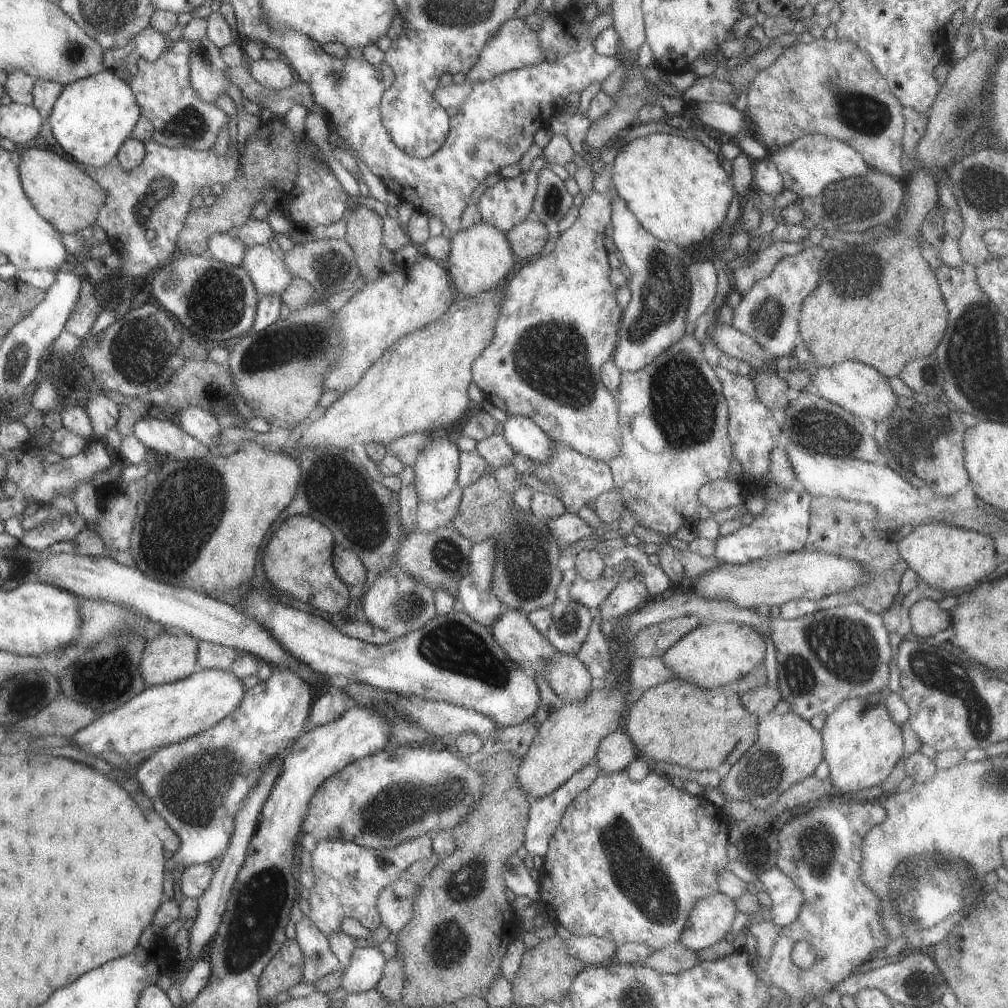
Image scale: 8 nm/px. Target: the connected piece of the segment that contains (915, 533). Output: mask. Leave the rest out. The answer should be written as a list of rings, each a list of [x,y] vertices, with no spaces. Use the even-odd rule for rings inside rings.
[[[945,522],[916,525],[910,534],[899,537],[897,549],[909,568],[916,572],[918,579],[932,588],[947,591],[949,594],[977,586],[998,566],[994,558],[992,536]]]

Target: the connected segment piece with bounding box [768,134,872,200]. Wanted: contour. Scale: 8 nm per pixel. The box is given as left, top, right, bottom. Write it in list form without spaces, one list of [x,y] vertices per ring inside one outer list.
[[[821,134],[804,135],[790,144],[770,151],[768,156],[782,173],[784,188],[792,190],[798,199],[816,196],[830,183],[848,177],[865,177],[872,168],[863,156],[849,144]]]

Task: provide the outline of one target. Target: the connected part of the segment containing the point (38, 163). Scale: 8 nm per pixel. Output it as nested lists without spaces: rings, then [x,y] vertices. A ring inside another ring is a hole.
[[[40,148],[20,149],[19,173],[26,196],[32,201],[38,214],[42,215],[59,233],[75,235],[87,226],[93,226],[98,212],[107,199],[106,191],[84,170],[68,162],[56,152]]]

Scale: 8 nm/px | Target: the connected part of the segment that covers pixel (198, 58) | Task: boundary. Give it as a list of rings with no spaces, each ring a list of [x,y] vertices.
[[[207,37],[189,42],[191,55],[189,60],[189,81],[194,92],[204,101],[214,103],[219,96],[226,97],[226,89],[231,83],[225,75],[224,61],[220,58],[220,49]]]

